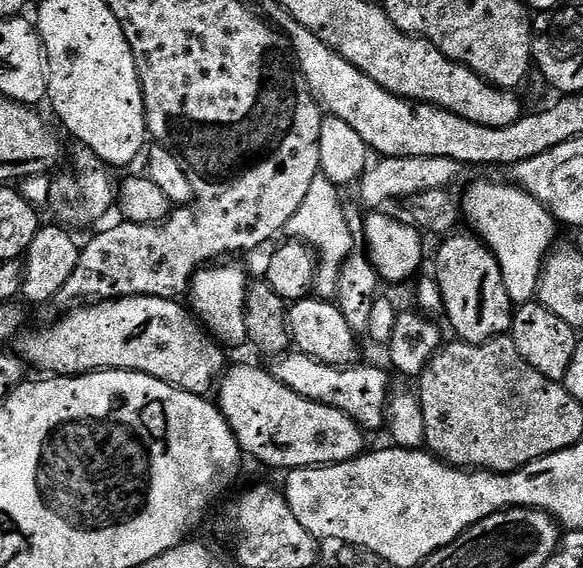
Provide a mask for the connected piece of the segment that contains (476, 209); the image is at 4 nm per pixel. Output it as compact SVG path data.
M482 179L474 183L460 199L460 211L471 223L473 234L484 237L484 242L494 256L504 277L511 301L516 305L531 302L538 294L538 282L542 280L543 266L551 254L550 246L560 230L550 210L536 197L529 195L513 182L493 183Z

